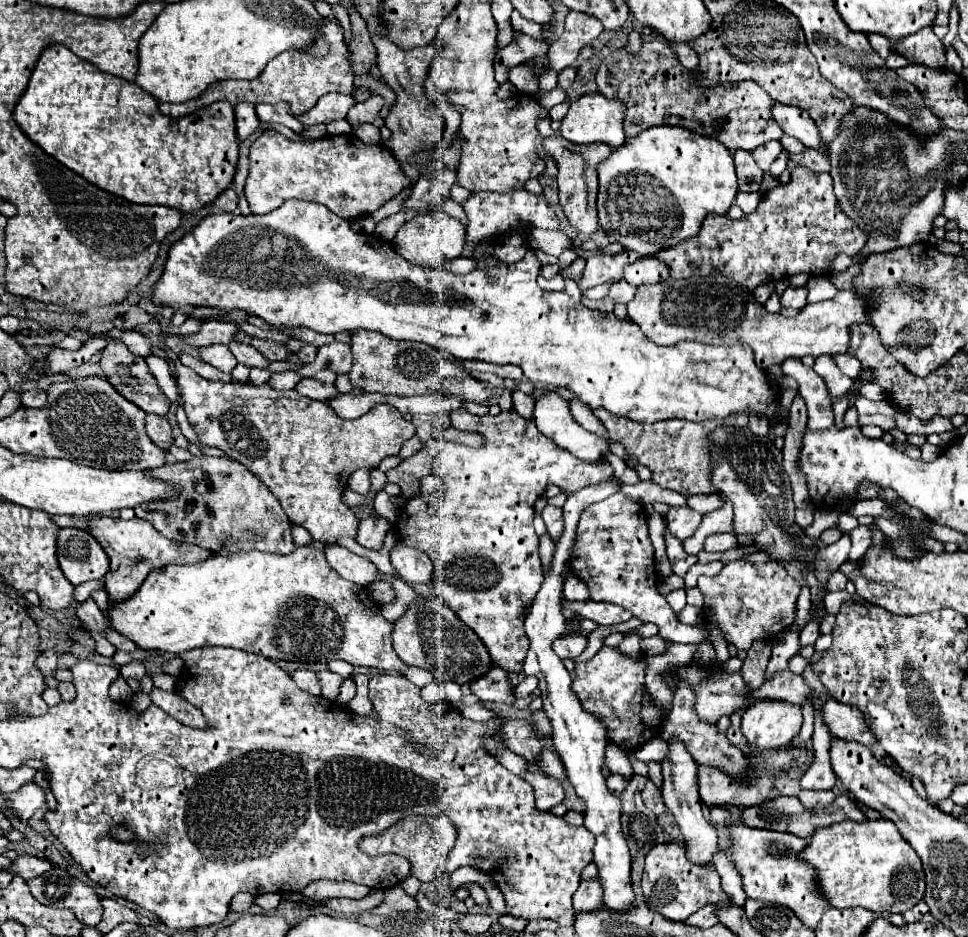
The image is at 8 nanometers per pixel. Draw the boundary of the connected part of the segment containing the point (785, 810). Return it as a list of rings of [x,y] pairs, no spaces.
[[[779,796],[779,798],[773,798],[769,802],[765,802],[763,806],[749,806],[745,808],[743,812],[739,814],[733,814],[729,812],[727,808],[711,808],[711,814],[709,814],[711,822],[715,826],[729,826],[731,822],[741,822],[749,828],[765,828],[765,830],[779,830],[779,832],[791,832],[791,834],[797,834],[801,838],[811,838],[815,834],[817,828],[823,828],[823,826],[831,826],[833,822],[841,822],[841,820],[853,820],[853,822],[863,822],[865,816],[863,812],[857,810],[855,802],[851,796],[837,796],[833,804],[829,804],[827,808],[821,808],[821,810],[805,810],[799,802],[797,796]]]

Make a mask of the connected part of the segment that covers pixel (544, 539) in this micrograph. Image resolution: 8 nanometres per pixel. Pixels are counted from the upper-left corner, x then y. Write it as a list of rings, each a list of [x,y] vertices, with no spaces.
[[[545,534],[541,536],[541,542],[539,542],[539,556],[541,556],[541,564],[543,564],[543,572],[547,576],[549,572],[549,566],[551,566],[551,560],[553,560],[553,554],[555,554],[555,544],[551,542],[551,538]]]

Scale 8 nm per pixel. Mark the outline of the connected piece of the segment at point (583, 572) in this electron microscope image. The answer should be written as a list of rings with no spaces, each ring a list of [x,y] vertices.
[[[607,498],[583,510],[569,566],[573,574],[587,584],[591,600],[623,606],[641,622],[655,622],[659,634],[669,642],[699,646],[705,640],[701,628],[677,622],[665,596],[659,594],[645,508],[633,498]]]

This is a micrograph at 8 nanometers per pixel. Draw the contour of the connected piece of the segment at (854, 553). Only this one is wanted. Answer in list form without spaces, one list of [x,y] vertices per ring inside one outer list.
[[[857,526],[855,530],[851,530],[851,552],[849,552],[849,560],[859,560],[861,554],[871,546],[871,536],[873,536],[875,526]]]

